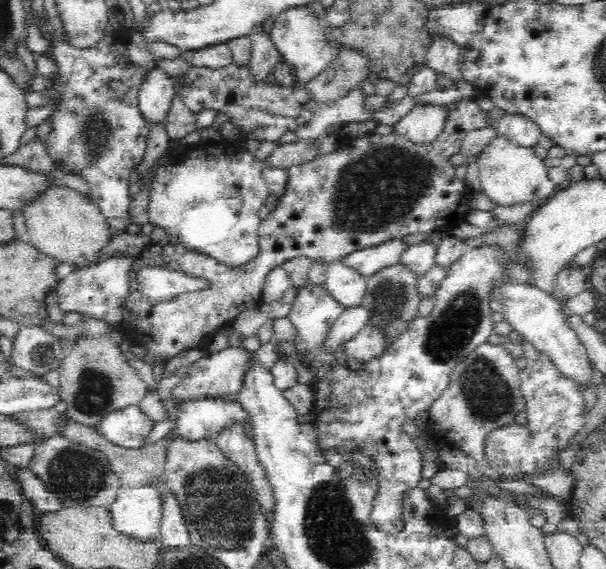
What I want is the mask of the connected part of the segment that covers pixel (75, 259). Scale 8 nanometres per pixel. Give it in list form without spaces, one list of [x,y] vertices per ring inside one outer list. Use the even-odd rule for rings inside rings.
[[[52,187],[22,213],[27,225],[25,239],[56,264],[69,265],[73,271],[82,272],[105,263],[103,254],[112,241],[112,228],[100,208],[89,198],[68,187]]]

